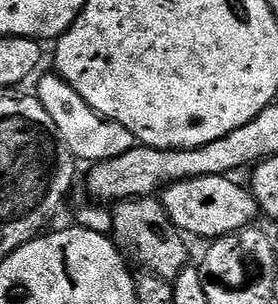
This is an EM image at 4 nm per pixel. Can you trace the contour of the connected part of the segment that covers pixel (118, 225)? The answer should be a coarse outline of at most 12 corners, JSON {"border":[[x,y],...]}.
{"border":[[160,199],[112,207],[112,239],[139,266],[174,281],[189,264]]}

